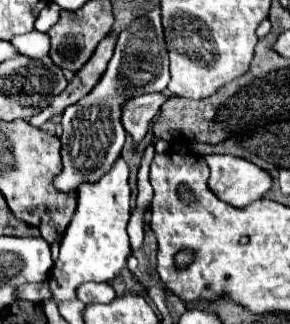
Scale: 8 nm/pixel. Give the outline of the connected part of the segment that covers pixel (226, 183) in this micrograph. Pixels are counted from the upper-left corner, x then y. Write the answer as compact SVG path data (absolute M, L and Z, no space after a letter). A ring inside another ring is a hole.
M225 154L201 156L211 170L209 188L223 202L243 208L259 198L273 186L269 174L249 160Z

